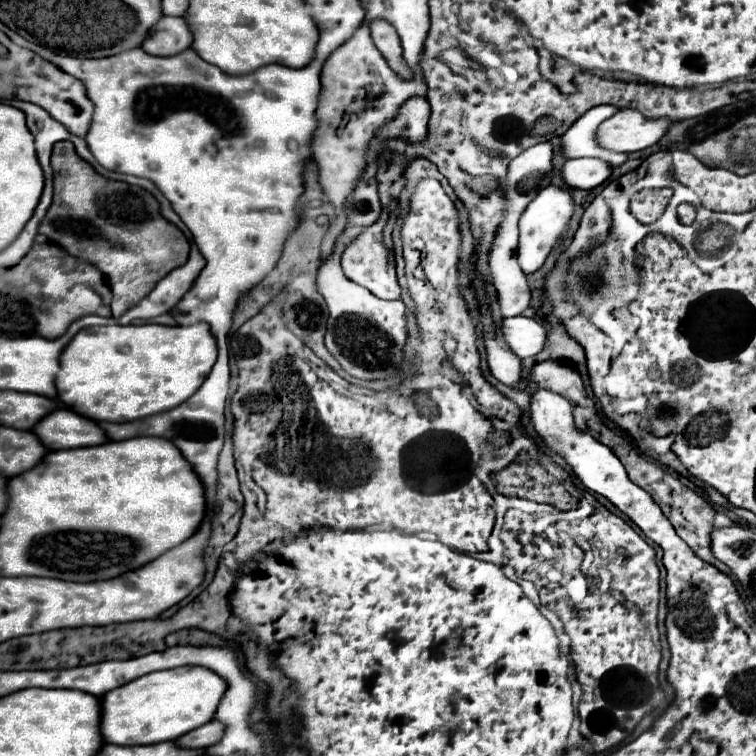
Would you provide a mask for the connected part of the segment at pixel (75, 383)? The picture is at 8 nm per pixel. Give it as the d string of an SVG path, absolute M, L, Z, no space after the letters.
M195 323L187 327L105 325L83 329L73 337L61 355L61 367L55 379L59 399L83 417L113 423L137 421L155 413L165 413L167 409L175 409L187 401L187 397L191 397L199 385L203 385L205 377L217 361L217 341L209 331L211 327L207 323Z

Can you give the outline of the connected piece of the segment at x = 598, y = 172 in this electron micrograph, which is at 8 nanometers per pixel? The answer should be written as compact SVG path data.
M569 159L563 165L563 179L571 189L593 189L605 183L613 173L613 165L599 159Z

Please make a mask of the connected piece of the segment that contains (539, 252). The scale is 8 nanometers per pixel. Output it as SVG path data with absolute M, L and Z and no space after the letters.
M549 185L529 203L529 207L525 209L525 213L521 215L521 221L519 221L521 237L519 237L519 251L517 251L519 265L525 273L535 273L537 269L543 267L543 263L545 263L547 255L553 251L555 243L567 235L573 213L575 213L575 199L571 197L571 191L567 187Z

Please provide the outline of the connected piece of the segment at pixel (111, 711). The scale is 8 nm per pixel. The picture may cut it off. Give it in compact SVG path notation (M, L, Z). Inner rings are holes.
M177 667L171 671L155 671L133 679L131 683L103 695L101 735L113 745L151 745L175 741L183 733L211 721L219 701L227 691L227 681L205 667Z

